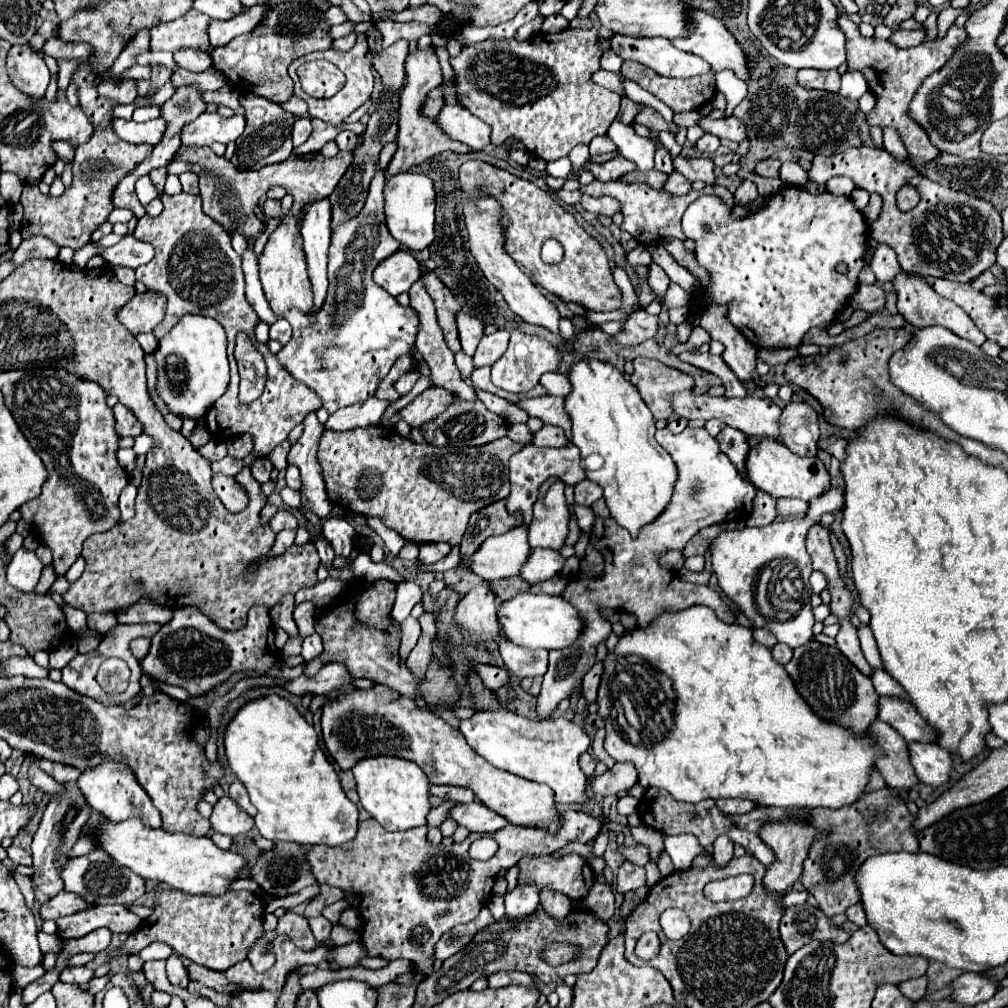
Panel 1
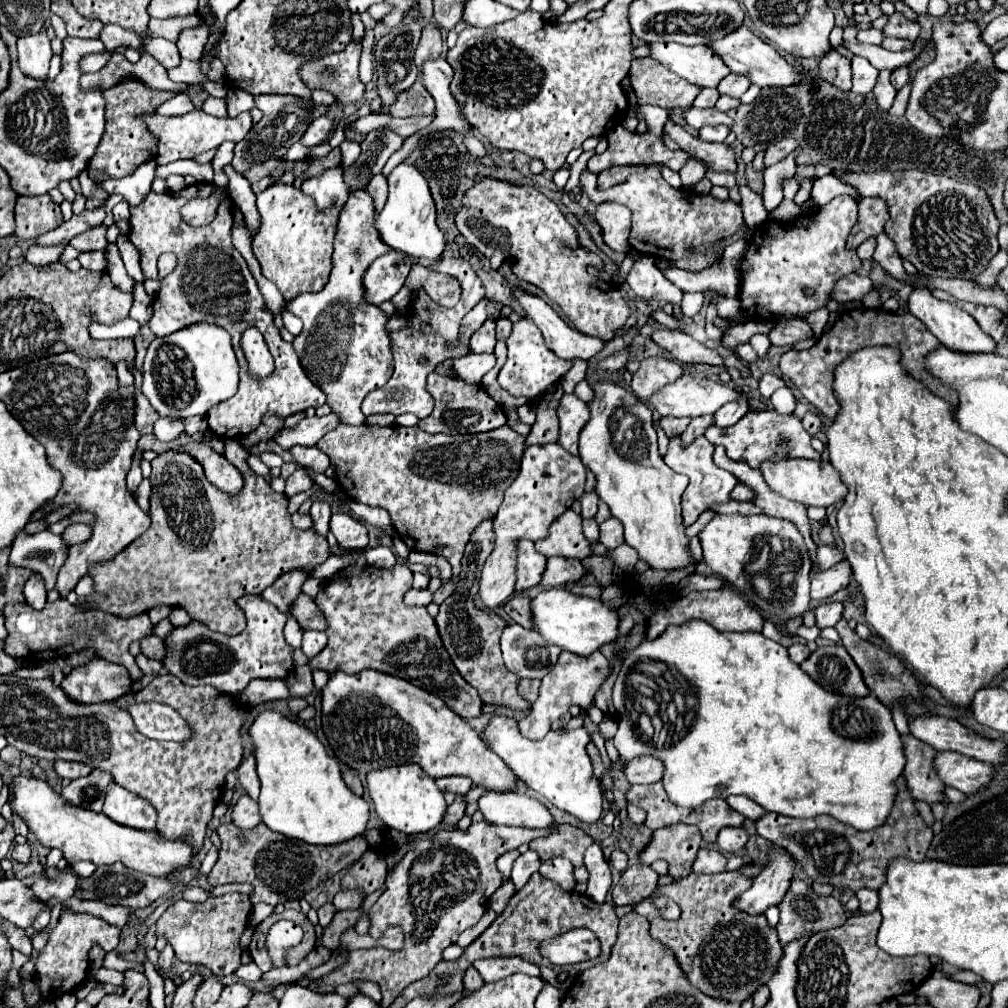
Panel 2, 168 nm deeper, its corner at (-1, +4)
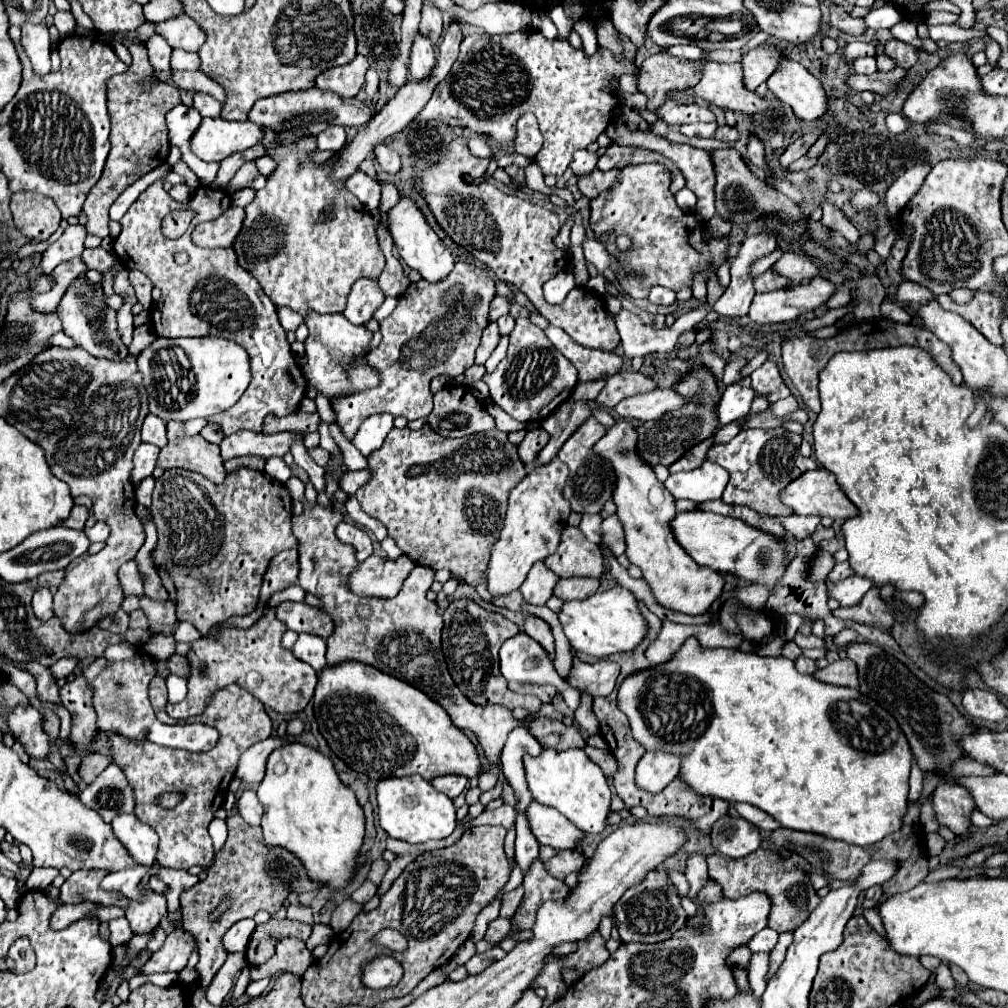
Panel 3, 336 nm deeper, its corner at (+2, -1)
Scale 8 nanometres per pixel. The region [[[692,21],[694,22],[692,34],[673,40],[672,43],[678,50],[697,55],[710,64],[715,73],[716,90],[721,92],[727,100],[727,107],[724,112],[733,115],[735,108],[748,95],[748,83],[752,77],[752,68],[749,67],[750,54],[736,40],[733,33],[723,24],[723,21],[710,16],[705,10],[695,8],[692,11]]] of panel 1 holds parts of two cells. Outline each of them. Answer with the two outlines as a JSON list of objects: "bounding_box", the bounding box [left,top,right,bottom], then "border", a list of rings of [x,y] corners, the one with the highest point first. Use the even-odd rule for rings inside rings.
[{"bounding_box":[672,8,752,83],"border":[[[695,8],[694,11],[692,11],[692,21],[694,22],[692,34],[673,40],[672,43],[674,46],[677,47],[678,50],[690,52],[693,55],[703,58],[703,60],[710,64],[714,73],[731,70],[739,80],[749,83],[752,77],[752,68],[749,67],[750,54],[748,50],[745,50],[743,45],[736,40],[733,33],[723,24],[723,21],[714,16],[710,16],[709,13],[700,8]]]},{"bounding_box":[714,70,748,115],"border":[[[731,70],[716,72],[714,78],[716,80],[716,90],[721,92],[727,100],[727,107],[724,112],[733,115],[735,108],[748,95],[748,83],[739,80]]]}]

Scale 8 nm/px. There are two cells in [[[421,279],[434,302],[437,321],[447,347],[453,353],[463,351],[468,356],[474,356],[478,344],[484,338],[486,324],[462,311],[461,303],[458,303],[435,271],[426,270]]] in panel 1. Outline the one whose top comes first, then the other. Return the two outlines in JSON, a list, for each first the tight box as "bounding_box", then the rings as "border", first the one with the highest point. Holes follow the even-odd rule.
[{"bounding_box":[421,270,462,353],"border":[[[426,270],[426,274],[422,275],[421,279],[434,302],[437,321],[447,347],[453,353],[462,351],[456,324],[457,314],[462,312],[461,303],[458,303],[455,296],[450,292],[449,287],[442,283],[435,271]]]},{"bounding_box":[456,311,486,356],"border":[[[463,311],[457,314],[456,324],[463,353],[468,356],[474,356],[478,344],[484,338],[483,331],[485,330],[486,324],[482,323],[481,319],[470,316]]]}]

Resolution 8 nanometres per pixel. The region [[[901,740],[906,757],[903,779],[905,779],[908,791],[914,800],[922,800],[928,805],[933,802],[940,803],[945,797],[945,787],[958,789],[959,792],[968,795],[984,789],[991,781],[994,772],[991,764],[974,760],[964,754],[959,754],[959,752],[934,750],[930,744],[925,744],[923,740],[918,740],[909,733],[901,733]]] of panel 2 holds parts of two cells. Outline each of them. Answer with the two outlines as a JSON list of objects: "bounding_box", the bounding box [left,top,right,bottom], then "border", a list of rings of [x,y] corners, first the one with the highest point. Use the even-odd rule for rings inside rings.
[{"bounding_box":[901,733,945,803],"border":[[[901,733],[906,765],[903,768],[903,779],[914,800],[940,803],[945,797],[945,784],[939,780],[933,768],[934,750],[930,744],[918,740],[909,733]]]},{"bounding_box":[933,750,994,795],"border":[[[950,750],[936,751],[933,768],[945,787],[958,789],[965,795],[987,787],[994,772],[991,764]]]}]

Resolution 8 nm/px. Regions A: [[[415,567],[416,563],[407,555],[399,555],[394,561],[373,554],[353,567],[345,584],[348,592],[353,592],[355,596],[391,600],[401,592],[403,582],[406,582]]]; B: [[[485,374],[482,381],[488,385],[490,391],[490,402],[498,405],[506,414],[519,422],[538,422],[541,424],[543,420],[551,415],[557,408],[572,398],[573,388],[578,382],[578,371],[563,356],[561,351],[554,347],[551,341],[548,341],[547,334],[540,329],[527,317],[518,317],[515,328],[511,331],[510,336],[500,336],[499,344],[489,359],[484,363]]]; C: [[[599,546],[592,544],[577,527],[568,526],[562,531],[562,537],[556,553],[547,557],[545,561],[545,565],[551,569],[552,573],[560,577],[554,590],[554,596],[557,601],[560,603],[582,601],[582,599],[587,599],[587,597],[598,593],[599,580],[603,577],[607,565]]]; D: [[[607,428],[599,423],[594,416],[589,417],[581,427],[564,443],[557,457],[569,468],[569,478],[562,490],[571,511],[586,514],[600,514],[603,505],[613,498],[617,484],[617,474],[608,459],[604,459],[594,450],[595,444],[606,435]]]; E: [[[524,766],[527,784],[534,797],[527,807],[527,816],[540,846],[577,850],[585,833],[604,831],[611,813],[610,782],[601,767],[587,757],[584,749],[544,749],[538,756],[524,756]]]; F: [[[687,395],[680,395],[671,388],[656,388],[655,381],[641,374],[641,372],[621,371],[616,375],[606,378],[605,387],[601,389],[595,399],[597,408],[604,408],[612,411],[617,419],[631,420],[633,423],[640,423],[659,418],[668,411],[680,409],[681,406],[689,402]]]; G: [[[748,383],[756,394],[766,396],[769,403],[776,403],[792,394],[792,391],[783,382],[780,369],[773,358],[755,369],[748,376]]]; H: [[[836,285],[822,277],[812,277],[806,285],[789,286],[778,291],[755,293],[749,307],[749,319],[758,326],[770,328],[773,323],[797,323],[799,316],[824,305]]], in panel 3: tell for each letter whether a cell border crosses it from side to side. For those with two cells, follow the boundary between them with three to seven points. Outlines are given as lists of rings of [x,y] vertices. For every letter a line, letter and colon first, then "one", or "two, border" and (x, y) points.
A: one
B: two, border (510, 336), (505, 355), (493, 369), (486, 372)
C: two, border (560, 578), (582, 576), (593, 577), (598, 580)
D: one
E: two, border (534, 800), (556, 808), (585, 832)
F: two, border (655, 388), (623, 398), (613, 407), (612, 411)
G: one
H: one

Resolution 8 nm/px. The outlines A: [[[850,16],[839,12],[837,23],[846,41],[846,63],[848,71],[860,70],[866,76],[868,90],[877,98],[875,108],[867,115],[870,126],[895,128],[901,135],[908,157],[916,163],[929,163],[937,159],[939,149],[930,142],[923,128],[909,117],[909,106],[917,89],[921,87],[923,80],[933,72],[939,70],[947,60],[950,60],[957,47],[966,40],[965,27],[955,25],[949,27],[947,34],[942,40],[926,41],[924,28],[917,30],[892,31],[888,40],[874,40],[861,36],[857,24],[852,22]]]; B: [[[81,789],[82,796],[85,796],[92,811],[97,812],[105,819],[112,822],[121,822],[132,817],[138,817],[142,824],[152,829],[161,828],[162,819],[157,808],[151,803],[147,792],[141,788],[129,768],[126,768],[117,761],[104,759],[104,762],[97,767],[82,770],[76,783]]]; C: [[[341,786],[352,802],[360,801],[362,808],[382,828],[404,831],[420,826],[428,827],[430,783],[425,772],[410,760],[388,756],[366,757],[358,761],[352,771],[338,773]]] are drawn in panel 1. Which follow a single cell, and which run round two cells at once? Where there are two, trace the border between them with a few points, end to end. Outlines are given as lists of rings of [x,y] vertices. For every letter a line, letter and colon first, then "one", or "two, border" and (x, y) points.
A: two, border (888, 41), (898, 47), (911, 47), (925, 41)
B: one
C: two, border (352, 771), (357, 795), (360, 800)

